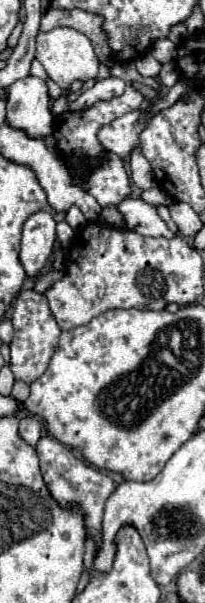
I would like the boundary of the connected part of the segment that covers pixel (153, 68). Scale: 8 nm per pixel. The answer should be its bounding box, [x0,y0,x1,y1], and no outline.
[135,52,161,78]

